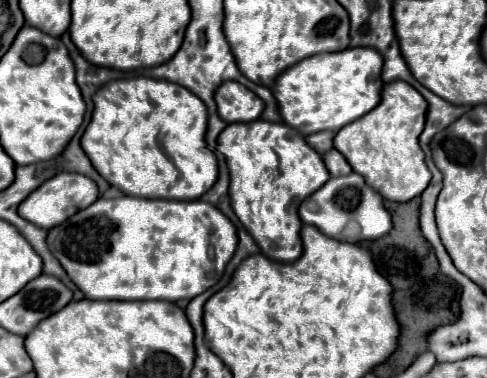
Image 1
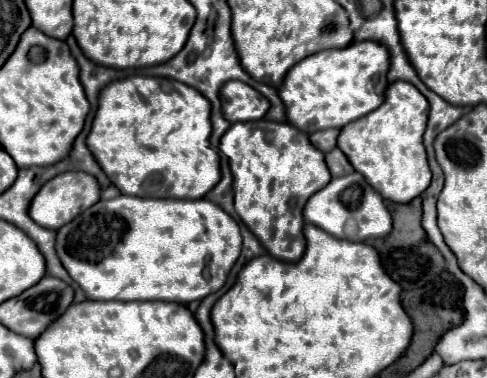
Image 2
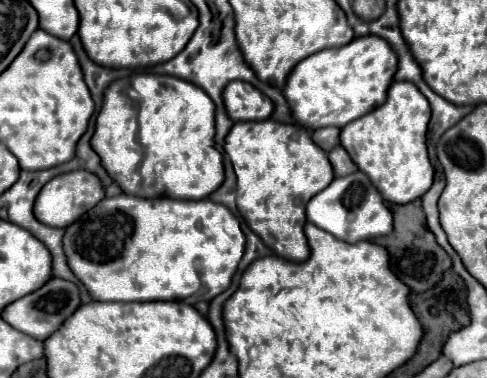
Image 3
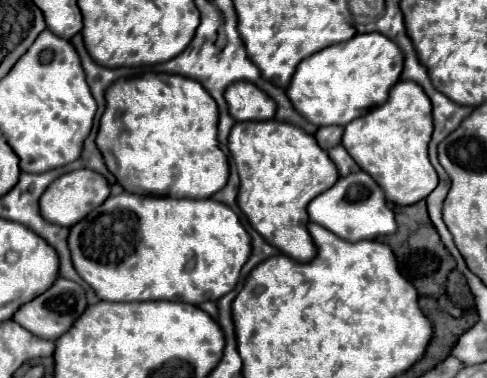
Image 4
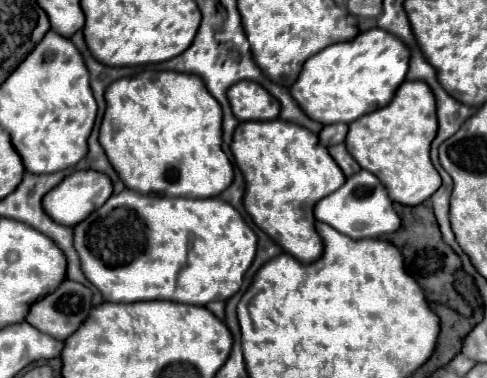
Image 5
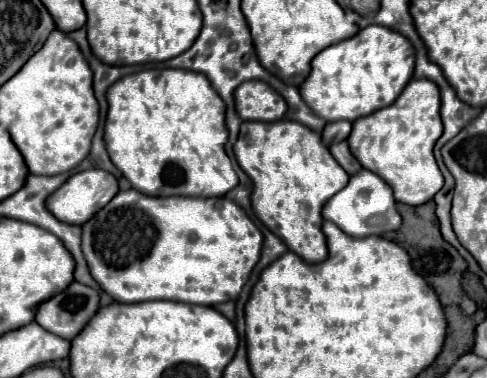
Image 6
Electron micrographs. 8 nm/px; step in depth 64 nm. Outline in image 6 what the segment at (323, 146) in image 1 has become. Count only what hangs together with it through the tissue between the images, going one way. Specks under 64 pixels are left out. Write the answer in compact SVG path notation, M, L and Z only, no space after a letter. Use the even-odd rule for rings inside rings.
M338 120L338 122L328 122L324 132L322 132L322 140L326 146L332 146L336 142L342 142L350 136L350 130L352 130L352 124L346 122L346 120Z

